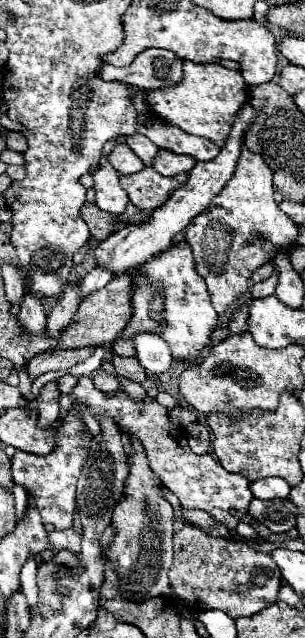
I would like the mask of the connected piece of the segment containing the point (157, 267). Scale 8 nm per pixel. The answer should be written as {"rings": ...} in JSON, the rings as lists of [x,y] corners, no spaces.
{"rings":[[[178,241],[166,251],[158,253],[150,261],[142,263],[136,269],[130,269],[134,275],[132,287],[132,317],[124,331],[122,339],[130,339],[134,331],[158,331],[172,349],[176,359],[194,359],[210,343],[210,333],[218,325],[218,315],[210,303],[206,283],[194,271],[194,255],[190,243]]]}

